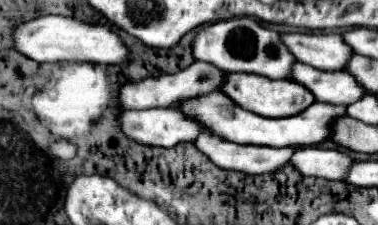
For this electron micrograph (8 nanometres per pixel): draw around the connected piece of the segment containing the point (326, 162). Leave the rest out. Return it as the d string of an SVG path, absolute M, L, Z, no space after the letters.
M303 147L297 149L289 161L299 169L301 175L323 177L323 179L341 179L347 177L349 165L357 163L349 155L333 149L319 149L319 147Z

